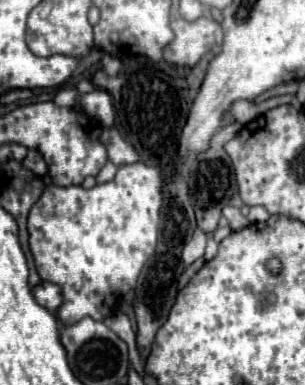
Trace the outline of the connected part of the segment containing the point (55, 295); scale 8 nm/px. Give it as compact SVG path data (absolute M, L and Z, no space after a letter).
M42 282L40 286L36 286L34 296L36 296L36 302L40 302L40 306L44 306L50 312L56 312L60 308L62 290L52 282Z

